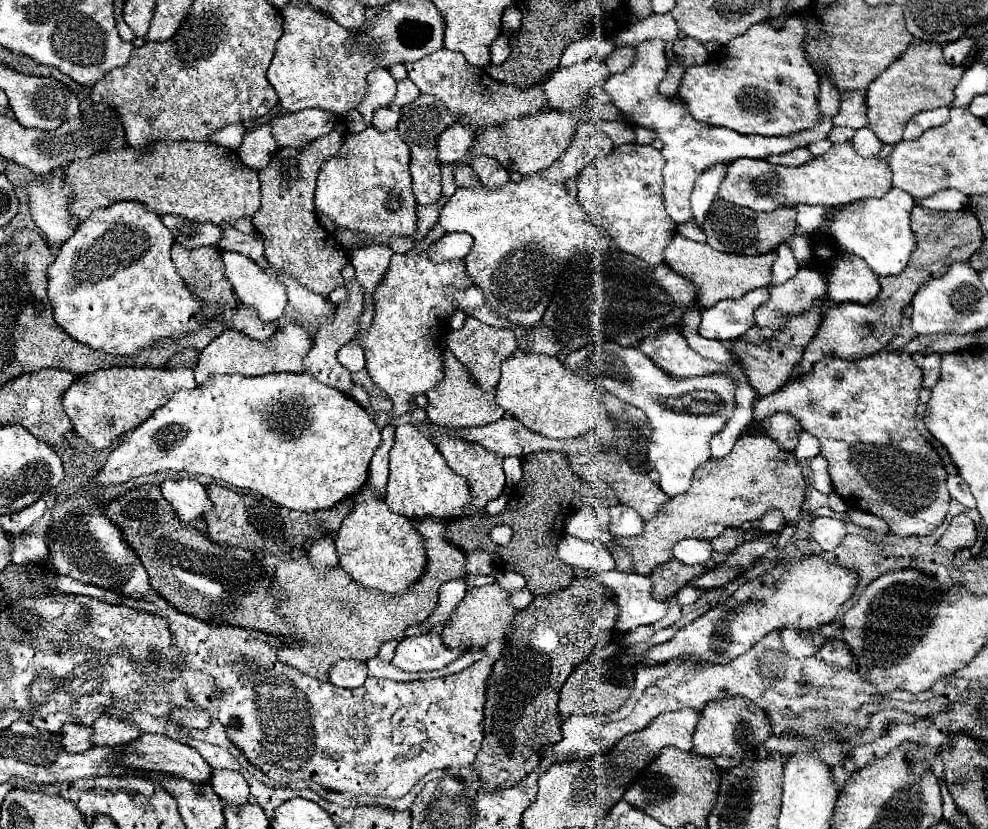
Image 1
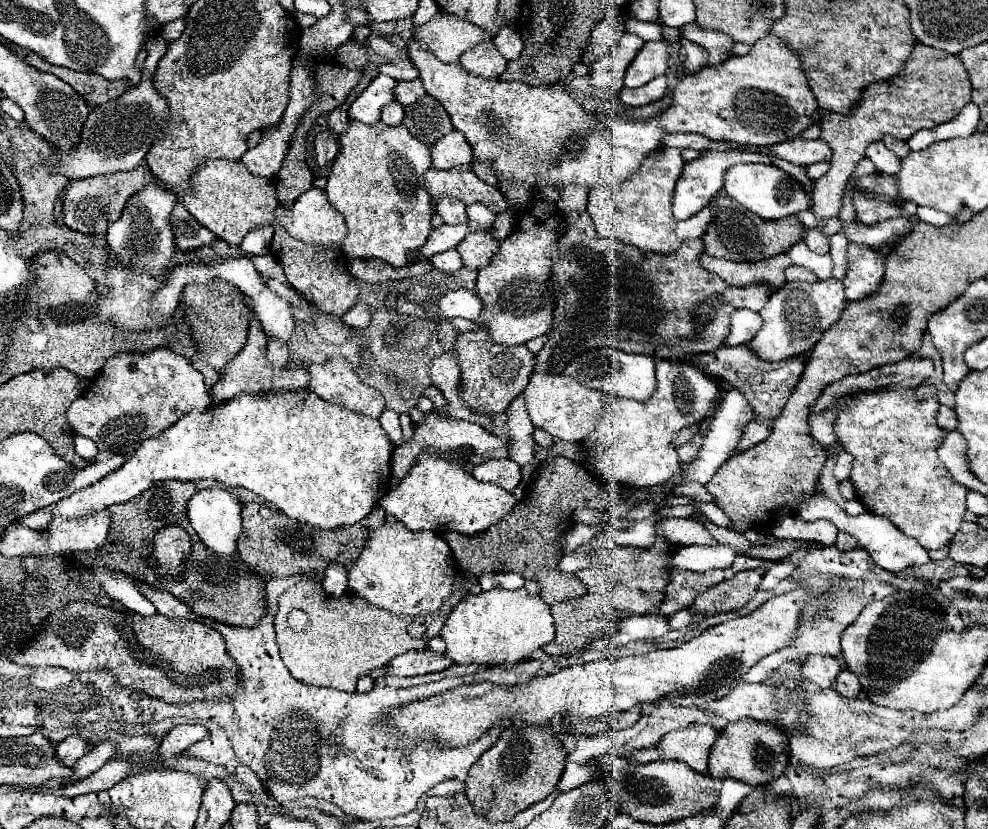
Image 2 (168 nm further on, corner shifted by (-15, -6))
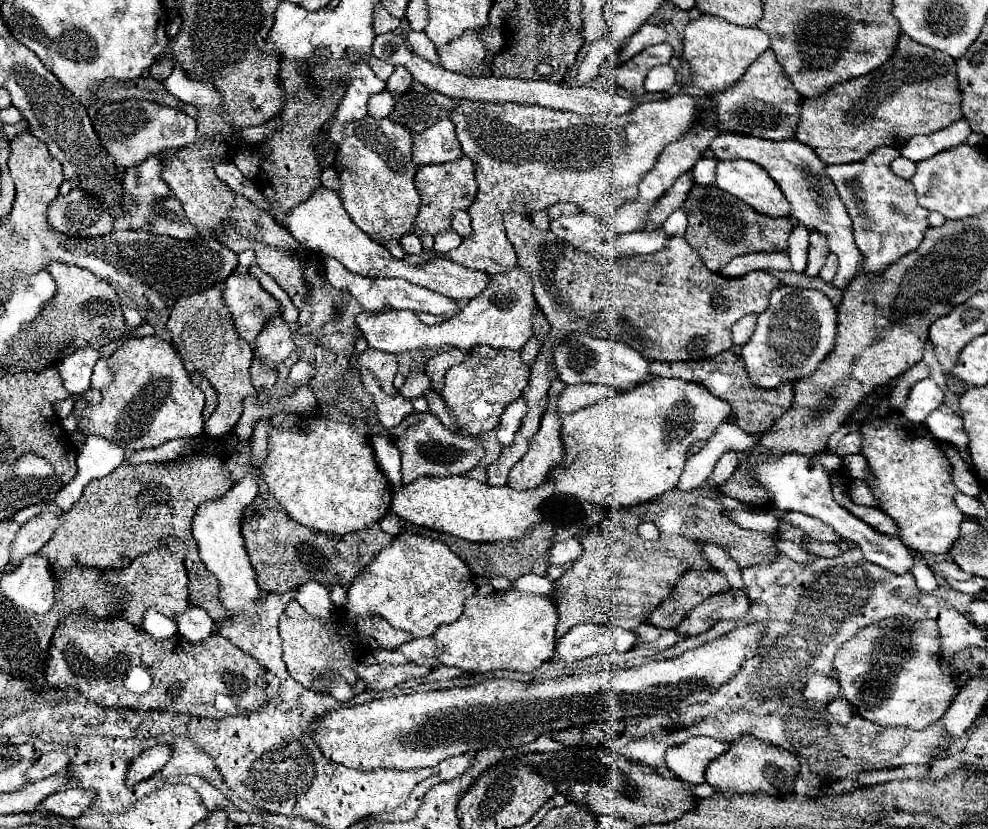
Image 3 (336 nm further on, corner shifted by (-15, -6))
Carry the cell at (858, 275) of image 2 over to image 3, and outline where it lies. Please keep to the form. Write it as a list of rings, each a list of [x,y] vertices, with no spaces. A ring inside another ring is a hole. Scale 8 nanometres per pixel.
[[[720,133],[716,139],[712,139],[710,149],[716,159],[748,159],[758,165],[762,165],[768,175],[778,183],[778,187],[784,191],[786,199],[790,201],[790,213],[796,217],[804,227],[816,229],[822,235],[828,237],[830,251],[838,255],[838,273],[834,277],[834,287],[846,289],[848,283],[860,273],[860,263],[862,255],[860,249],[856,247],[854,235],[852,235],[852,221],[850,215],[840,201],[834,183],[824,175],[824,163],[812,153],[810,147],[796,139],[784,139],[784,141],[766,141],[750,135],[740,135],[740,133]]]

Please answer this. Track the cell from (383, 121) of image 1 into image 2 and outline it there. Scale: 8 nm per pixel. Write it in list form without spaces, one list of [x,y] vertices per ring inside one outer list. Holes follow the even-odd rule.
[[[392,101],[388,105],[382,107],[382,113],[380,113],[380,119],[386,123],[386,125],[400,125],[402,119],[404,119],[404,109],[398,101]]]

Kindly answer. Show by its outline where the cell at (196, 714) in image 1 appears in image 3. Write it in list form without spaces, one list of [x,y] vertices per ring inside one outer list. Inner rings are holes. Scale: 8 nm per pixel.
[[[158,743],[146,751],[142,751],[134,761],[128,771],[128,785],[134,785],[154,773],[158,773],[168,759],[172,757],[172,745],[168,743]]]

